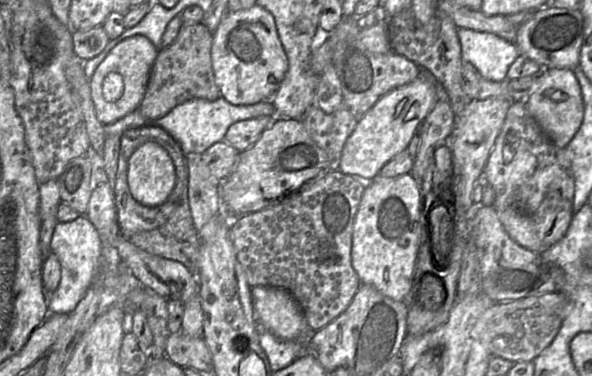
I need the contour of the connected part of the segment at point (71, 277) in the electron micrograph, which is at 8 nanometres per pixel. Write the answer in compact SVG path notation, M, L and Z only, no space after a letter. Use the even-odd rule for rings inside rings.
M79 215L69 222L57 221L50 243L50 251L57 256L60 262L61 278L58 287L49 294L50 313L69 314L75 309L93 283L98 270L101 248L98 231L85 215Z

